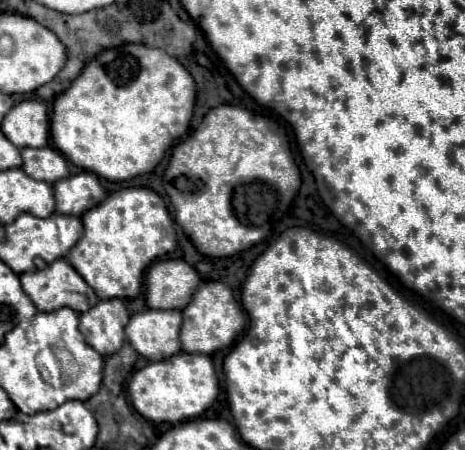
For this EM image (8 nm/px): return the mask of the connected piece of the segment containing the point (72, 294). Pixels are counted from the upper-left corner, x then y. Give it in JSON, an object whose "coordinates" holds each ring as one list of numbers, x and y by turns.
{"coordinates":[[61,257,57,261,37,261,37,269,31,273,21,273,21,285,29,299,35,303,39,311,53,311,61,307,71,307,77,313,83,313,85,309,91,309,99,297,93,293,89,285,85,285,85,279]]}

